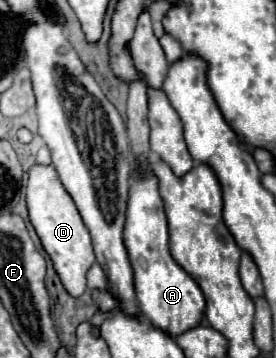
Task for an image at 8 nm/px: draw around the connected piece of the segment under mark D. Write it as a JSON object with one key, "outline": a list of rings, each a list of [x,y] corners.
{"outline":[[[34,165],[30,169],[30,179],[26,187],[26,205],[28,205],[28,215],[30,223],[34,225],[40,243],[48,257],[52,259],[52,265],[64,285],[64,289],[72,297],[80,297],[86,291],[86,271],[90,265],[96,261],[92,243],[90,243],[90,233],[72,201],[64,185],[58,181],[58,175],[54,167],[42,167]]]}

